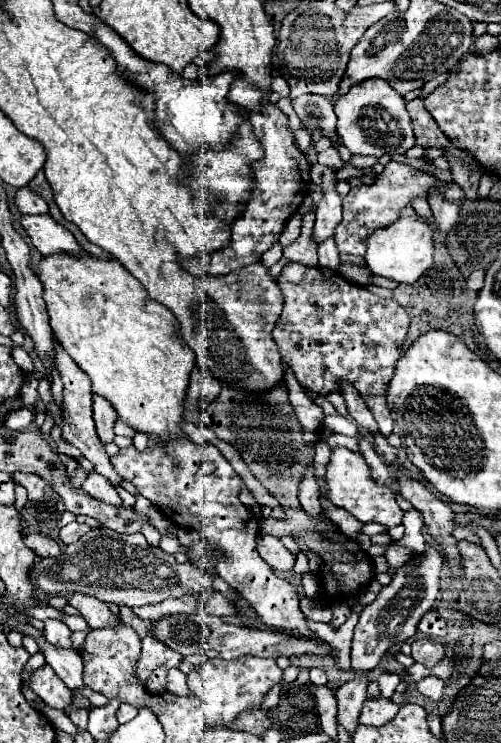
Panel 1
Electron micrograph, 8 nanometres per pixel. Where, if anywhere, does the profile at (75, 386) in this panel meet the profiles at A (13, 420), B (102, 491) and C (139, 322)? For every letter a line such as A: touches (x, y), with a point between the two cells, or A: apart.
A: apart
B: touches (105, 478)
C: touches (79, 367)

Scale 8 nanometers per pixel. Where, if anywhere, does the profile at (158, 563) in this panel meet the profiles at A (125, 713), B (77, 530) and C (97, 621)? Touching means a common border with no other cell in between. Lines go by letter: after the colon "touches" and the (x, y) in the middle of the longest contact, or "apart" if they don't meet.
A: apart
B: touches (80, 538)
C: touches (88, 594)

